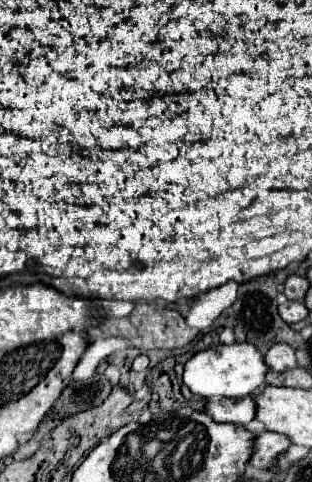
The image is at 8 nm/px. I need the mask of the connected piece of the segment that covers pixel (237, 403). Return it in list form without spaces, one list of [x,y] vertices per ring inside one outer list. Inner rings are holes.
[[[210,398],[206,406],[206,414],[214,418],[214,422],[232,422],[232,424],[248,424],[254,420],[256,406],[254,398]]]

